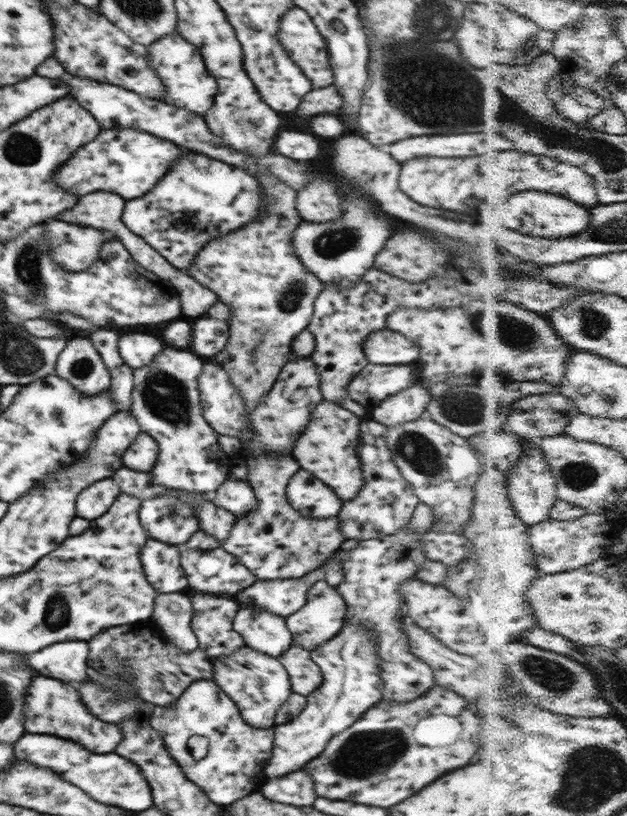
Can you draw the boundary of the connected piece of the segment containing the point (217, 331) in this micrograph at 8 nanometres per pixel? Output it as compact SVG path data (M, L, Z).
M200 318L194 322L188 350L203 359L214 359L225 347L228 335L229 326L224 321L215 318Z

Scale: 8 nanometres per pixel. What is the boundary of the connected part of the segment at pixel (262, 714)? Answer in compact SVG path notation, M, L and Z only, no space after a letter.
M246 645L232 654L217 656L217 658L210 661L213 664L215 672L212 680L217 685L220 685L220 688L234 701L244 722L256 729L275 727L276 712L280 710L283 702L293 693L289 674L284 666L280 664L280 661L277 658L262 654Z

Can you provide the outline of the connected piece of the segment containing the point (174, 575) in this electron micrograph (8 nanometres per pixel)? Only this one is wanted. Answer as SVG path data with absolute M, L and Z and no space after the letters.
M149 538L139 555L146 580L155 592L168 594L189 591L189 580L181 565L177 545Z

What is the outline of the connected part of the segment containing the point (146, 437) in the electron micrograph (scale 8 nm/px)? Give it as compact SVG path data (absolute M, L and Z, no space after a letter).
M140 432L124 451L123 466L138 472L149 472L158 453L157 442L149 434Z

